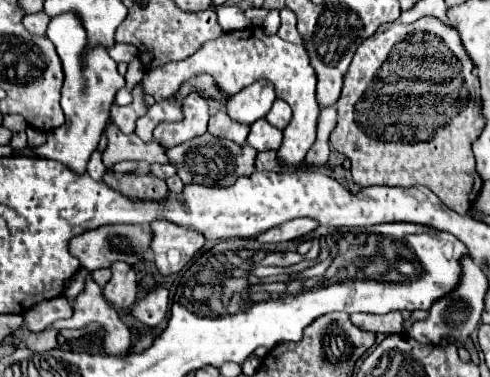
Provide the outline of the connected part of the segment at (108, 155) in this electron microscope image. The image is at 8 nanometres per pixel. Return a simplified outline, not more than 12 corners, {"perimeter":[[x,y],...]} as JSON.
{"perimeter":[[115,123],[105,127],[103,163],[135,159],[167,163],[165,149],[125,135]]}

